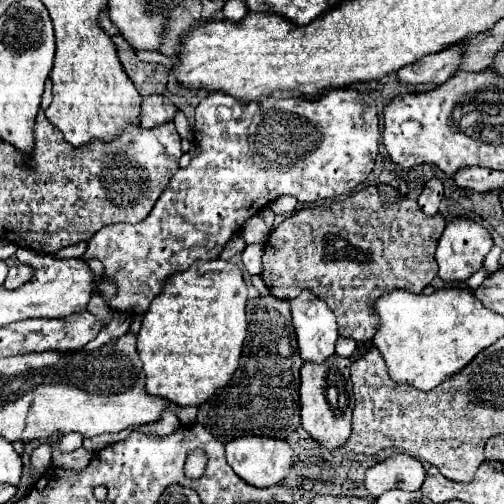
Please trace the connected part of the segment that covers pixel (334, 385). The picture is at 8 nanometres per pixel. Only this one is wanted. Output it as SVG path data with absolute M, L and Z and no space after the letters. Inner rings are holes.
M334 354L324 364L304 362L302 384L300 384L300 404L302 404L302 428L328 450L340 448L352 434L352 408L354 392L350 382L350 360Z

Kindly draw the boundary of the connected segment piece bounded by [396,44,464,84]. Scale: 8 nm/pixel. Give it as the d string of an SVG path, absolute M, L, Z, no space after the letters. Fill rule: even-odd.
M456 44L436 54L428 54L422 60L400 68L396 74L410 84L444 84L460 66L464 56L464 44Z

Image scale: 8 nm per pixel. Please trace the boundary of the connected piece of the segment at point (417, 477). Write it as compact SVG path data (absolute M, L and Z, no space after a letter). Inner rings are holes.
M394 454L366 470L366 488L378 498L386 490L420 490L426 470L424 464L410 454Z

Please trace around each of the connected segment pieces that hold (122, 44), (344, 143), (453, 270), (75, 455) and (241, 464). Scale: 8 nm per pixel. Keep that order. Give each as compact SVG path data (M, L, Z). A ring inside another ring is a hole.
M120 34L112 36L112 40L114 40L114 46L118 50L118 58L120 58L122 66L124 66L124 72L134 82L136 90L142 96L164 94L166 82L168 82L168 68L162 66L162 64L140 62Z
M348 88L328 90L318 98L266 98L264 102L250 104L214 92L196 108L194 138L200 154L190 160L188 168L180 168L170 178L170 186L162 192L146 220L138 224L104 226L88 242L88 250L82 258L98 258L108 272L106 276L118 284L118 296L110 302L112 310L144 314L172 274L188 270L196 260L216 260L234 232L240 232L248 218L282 194L294 196L300 204L350 194L374 168L380 130L374 100L364 92Z
M456 218L452 222L446 224L446 230L438 242L438 250L436 250L436 262L440 266L440 278L444 282L464 282L468 280L474 272L478 272L482 268L484 256L490 252L490 248L494 246L492 236L486 228L482 228L480 224L472 222L472 220L464 220L464 218Z
M58 442L50 444L52 448L52 462L54 466L62 466L74 472L80 472L84 466L88 466L88 460L92 458L92 452L88 452L86 448L78 448L74 452L60 452Z
M246 436L226 444L226 460L244 482L258 488L268 488L280 484L288 476L288 470L292 466L292 448L288 446L286 440L266 436Z

